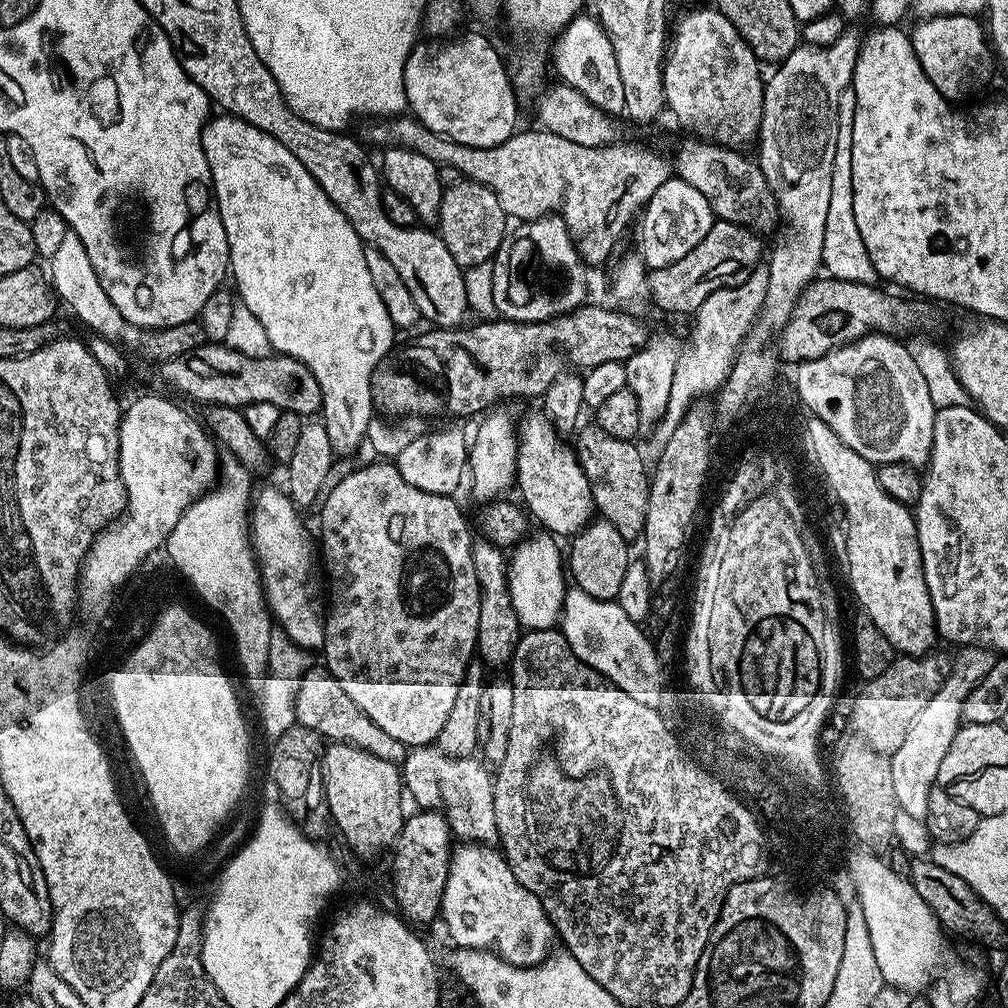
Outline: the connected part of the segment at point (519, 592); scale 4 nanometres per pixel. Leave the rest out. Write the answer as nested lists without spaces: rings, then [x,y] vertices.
[[[529,535],[519,541],[511,549],[508,560],[510,602],[514,606],[514,614],[518,616],[521,629],[524,630],[556,628],[562,616],[566,595],[566,564],[562,559],[562,548],[556,545],[559,543],[551,535],[539,535]]]

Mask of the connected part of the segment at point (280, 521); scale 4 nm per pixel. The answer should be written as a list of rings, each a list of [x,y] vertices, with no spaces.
[[[264,488],[256,496],[256,501],[251,501],[250,504],[250,543],[252,545],[252,555],[255,556],[257,565],[260,569],[260,583],[264,586],[264,599],[266,601],[266,607],[274,617],[275,623],[285,632],[288,638],[297,645],[300,649],[320,650],[324,647],[324,622],[326,619],[325,609],[320,608],[320,596],[318,594],[318,586],[316,584],[316,573],[318,573],[318,567],[312,562],[312,548],[307,548],[306,543],[312,539],[313,533],[308,530],[307,526],[300,521],[301,513],[298,511],[292,499],[288,496],[287,491],[281,490],[280,492],[276,488]]]

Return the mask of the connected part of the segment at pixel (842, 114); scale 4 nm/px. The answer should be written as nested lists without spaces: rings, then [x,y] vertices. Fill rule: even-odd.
[[[842,90],[842,98],[838,102],[838,146],[834,146],[834,174],[830,174],[830,207],[826,214],[826,238],[822,238],[822,268],[831,279],[875,285],[878,277],[874,270],[874,262],[870,262],[870,254],[866,254],[866,242],[862,242],[862,234],[858,234],[858,221],[854,219],[854,178],[852,177],[852,131],[854,130],[854,114],[856,113],[856,95],[854,90]]]

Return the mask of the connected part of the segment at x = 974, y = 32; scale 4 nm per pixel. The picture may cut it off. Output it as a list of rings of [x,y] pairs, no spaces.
[[[938,16],[921,19],[916,29],[911,29],[912,45],[914,54],[930,82],[942,94],[945,100],[957,102],[963,96],[984,88],[992,80],[992,66],[994,70],[994,53],[992,45],[989,44],[989,33],[985,25],[975,16]]]

